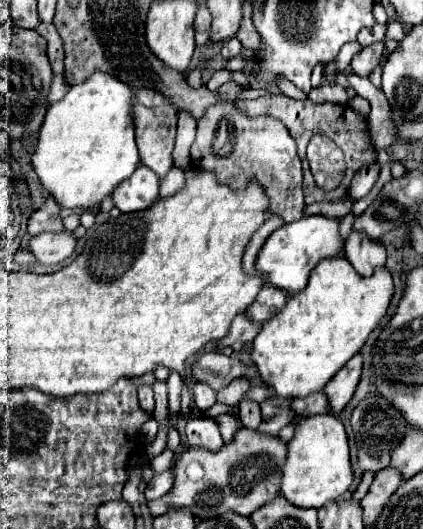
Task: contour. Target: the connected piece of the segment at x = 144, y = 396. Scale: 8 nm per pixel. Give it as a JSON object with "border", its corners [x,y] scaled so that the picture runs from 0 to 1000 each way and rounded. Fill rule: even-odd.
{"border":[[[336,728],[326,735],[326,758],[331,758],[331,769],[350,781],[364,777],[364,747],[359,747],[359,732],[355,728]]]}

